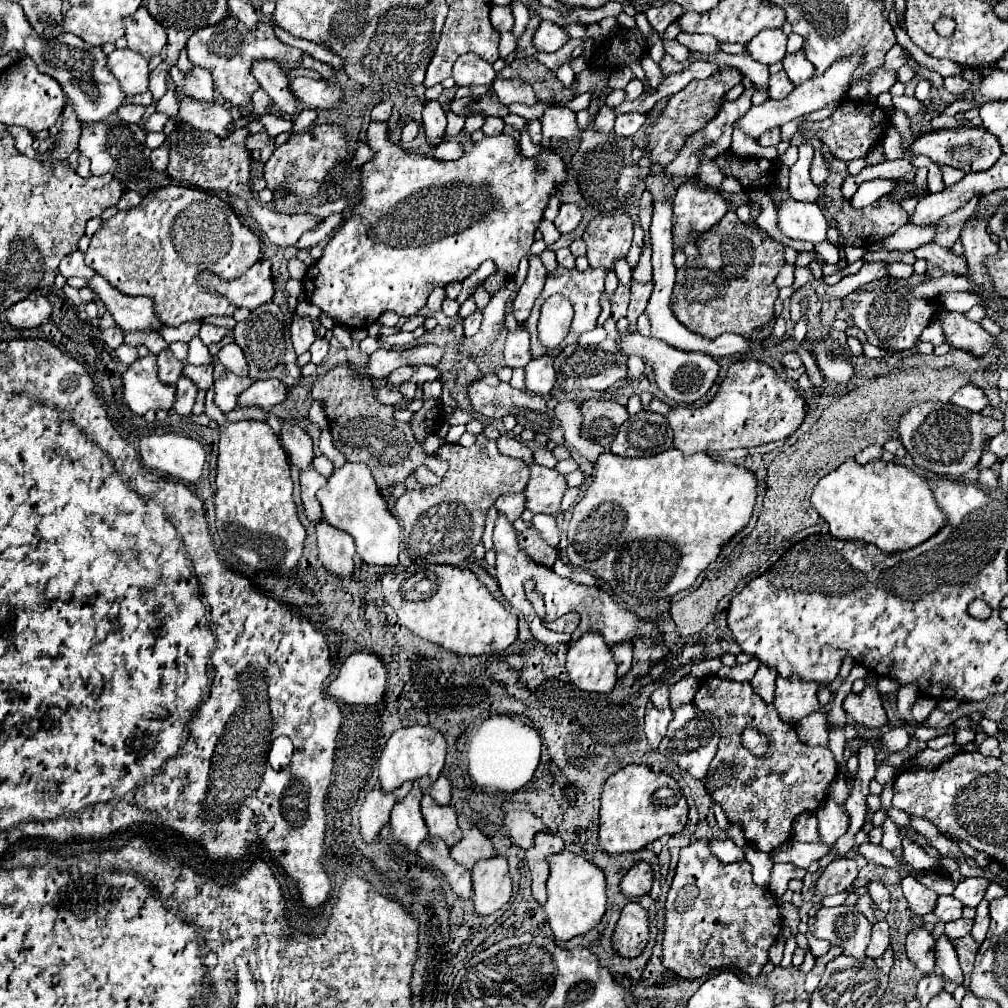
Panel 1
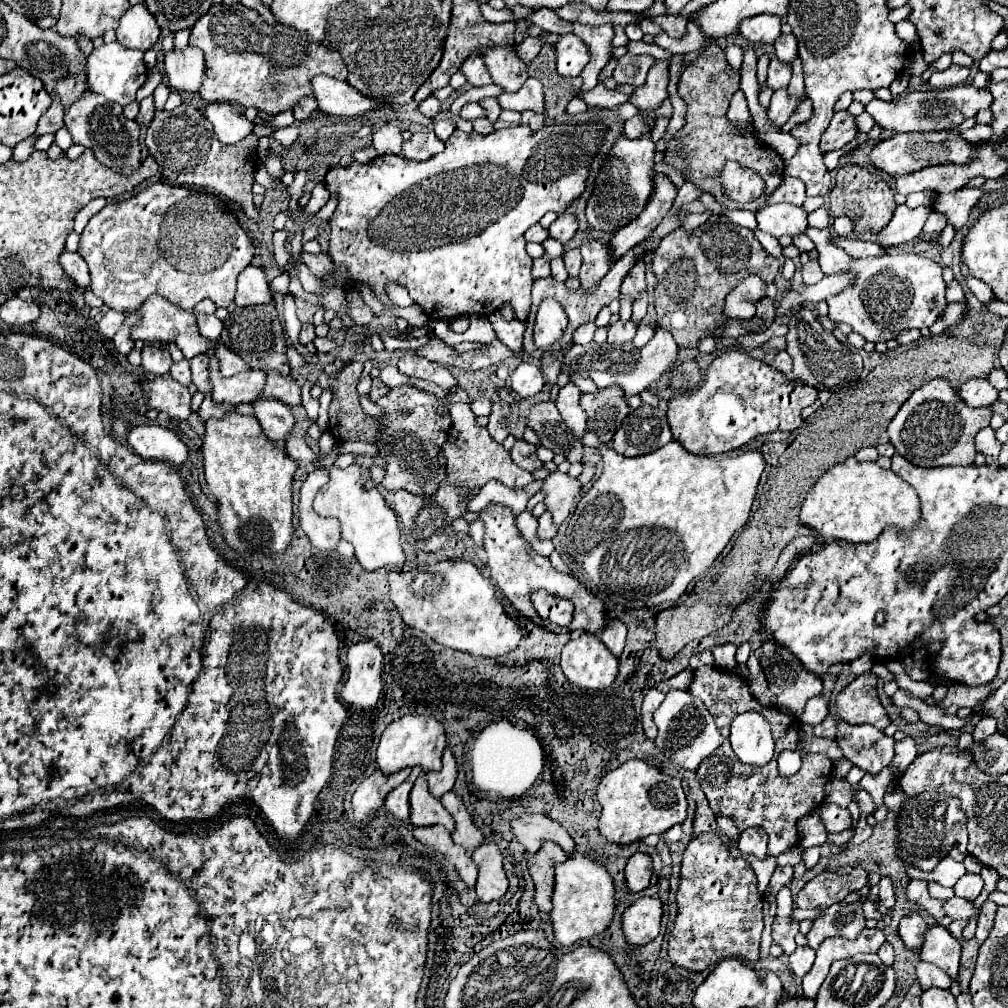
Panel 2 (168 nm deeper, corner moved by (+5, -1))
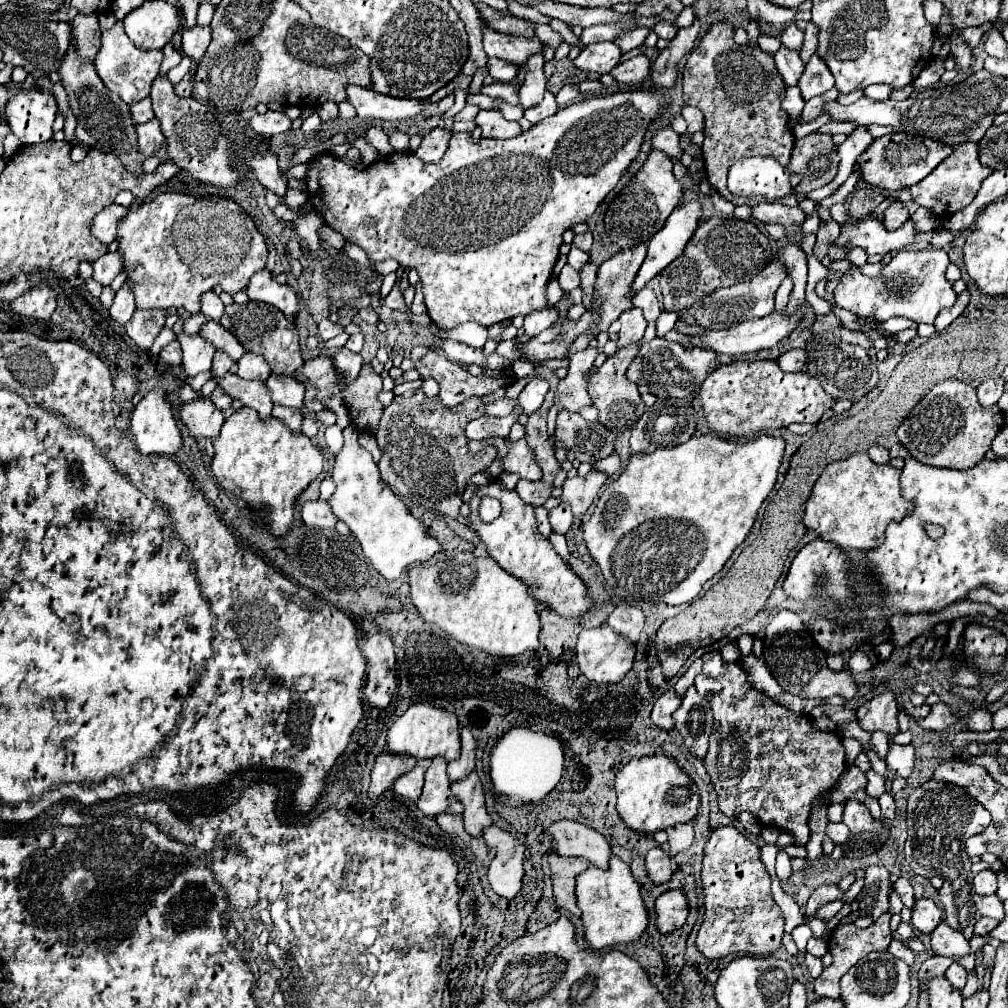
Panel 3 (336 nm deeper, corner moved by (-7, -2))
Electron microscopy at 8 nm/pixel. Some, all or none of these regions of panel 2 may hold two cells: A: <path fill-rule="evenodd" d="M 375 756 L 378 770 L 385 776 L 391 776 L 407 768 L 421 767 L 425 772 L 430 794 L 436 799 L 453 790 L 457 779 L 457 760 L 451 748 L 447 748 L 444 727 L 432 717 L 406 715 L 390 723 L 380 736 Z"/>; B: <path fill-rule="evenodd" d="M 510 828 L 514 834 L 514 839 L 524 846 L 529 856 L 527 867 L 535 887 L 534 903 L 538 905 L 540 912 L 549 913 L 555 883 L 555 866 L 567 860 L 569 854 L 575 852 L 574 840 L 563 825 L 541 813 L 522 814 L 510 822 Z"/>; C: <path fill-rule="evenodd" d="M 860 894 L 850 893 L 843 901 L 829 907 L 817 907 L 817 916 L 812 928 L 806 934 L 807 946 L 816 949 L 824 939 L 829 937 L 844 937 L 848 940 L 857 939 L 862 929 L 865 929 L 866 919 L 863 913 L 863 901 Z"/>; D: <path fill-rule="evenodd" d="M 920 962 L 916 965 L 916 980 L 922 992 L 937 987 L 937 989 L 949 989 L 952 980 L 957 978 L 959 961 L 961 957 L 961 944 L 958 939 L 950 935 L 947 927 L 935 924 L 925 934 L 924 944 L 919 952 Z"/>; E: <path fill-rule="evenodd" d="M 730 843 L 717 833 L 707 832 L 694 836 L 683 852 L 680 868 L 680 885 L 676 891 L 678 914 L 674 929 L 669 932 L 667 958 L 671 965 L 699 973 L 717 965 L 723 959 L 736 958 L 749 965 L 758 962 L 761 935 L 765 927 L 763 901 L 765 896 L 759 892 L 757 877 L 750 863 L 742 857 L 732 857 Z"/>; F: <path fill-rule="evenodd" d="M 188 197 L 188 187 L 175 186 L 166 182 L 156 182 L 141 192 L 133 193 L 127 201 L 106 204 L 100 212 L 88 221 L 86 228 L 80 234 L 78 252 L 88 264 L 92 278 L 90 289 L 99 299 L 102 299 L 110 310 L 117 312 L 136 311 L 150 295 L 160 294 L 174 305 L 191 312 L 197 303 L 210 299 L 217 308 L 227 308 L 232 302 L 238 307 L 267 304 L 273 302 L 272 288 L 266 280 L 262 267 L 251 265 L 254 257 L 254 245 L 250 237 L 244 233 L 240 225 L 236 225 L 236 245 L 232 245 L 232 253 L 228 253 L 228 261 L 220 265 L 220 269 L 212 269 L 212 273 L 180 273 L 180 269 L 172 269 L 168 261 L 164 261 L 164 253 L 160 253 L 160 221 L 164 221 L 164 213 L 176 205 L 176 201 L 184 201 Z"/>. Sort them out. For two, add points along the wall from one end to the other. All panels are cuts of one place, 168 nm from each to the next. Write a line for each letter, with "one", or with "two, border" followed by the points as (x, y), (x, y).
A: two, border (446, 747), (440, 759), (441, 766), (439, 769), (437, 771), (427, 770), (425, 772)
B: two, border (568, 854), (552, 840), (545, 840), (529, 856)
C: one
D: two, border (921, 960), (936, 964), (952, 979)
E: one
F: two, border (250, 265), (246, 266), (236, 277), (235, 301)

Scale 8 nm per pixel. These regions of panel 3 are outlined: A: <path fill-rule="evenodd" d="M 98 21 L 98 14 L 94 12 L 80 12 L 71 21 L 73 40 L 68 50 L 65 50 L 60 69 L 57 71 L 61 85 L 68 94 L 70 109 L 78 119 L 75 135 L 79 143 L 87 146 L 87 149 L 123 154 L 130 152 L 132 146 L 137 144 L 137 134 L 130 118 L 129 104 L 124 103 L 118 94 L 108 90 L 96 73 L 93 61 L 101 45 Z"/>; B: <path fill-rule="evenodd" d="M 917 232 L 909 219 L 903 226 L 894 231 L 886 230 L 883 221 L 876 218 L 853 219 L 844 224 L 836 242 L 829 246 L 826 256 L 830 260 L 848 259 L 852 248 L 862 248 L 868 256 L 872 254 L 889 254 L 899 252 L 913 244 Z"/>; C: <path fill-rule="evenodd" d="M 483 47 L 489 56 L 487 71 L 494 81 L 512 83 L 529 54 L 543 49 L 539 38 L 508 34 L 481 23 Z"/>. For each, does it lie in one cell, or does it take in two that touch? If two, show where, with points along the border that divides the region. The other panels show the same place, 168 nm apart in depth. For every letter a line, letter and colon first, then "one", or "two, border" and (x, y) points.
A: two, border (73, 38), (77, 45), (78, 56), (83, 60), (92, 62)
B: one
C: two, border (489, 57), (500, 57), (519, 66)

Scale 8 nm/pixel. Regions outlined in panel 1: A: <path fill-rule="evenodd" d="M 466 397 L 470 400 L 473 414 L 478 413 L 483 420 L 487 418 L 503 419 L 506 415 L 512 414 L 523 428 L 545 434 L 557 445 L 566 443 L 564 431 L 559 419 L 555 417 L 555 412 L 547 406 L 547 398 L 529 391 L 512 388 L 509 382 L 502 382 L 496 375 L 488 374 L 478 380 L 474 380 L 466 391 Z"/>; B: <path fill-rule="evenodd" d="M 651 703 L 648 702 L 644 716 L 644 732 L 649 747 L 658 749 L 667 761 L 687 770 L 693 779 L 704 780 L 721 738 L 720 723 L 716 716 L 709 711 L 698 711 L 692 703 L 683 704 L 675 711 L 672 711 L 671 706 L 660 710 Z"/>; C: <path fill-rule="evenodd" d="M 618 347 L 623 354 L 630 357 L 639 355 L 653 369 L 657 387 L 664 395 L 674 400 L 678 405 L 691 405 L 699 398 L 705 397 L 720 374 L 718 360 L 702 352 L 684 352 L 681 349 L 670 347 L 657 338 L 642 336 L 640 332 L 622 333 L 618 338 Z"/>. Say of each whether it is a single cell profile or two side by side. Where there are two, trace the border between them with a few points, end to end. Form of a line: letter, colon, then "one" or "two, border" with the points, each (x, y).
A: one
B: two, border (673, 711), (673, 716), (668, 722), (665, 735), (660, 740), (658, 748)
C: one

